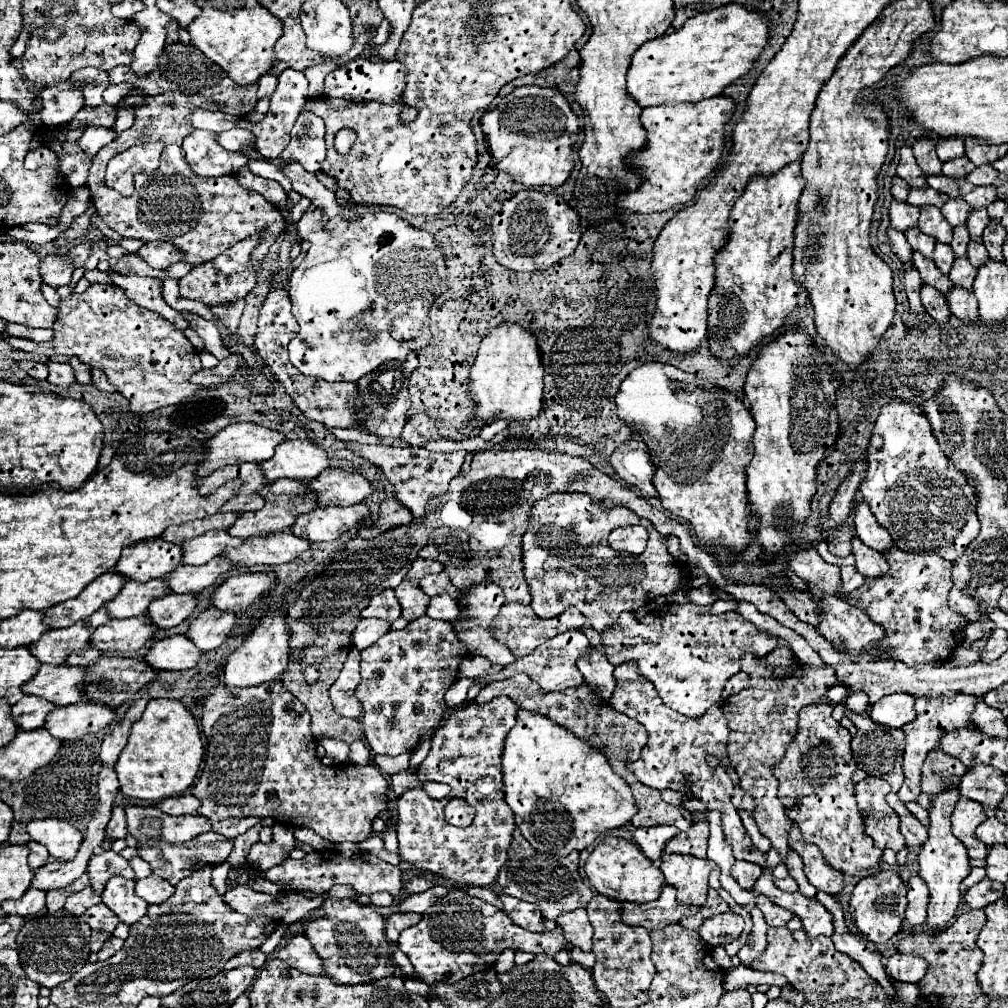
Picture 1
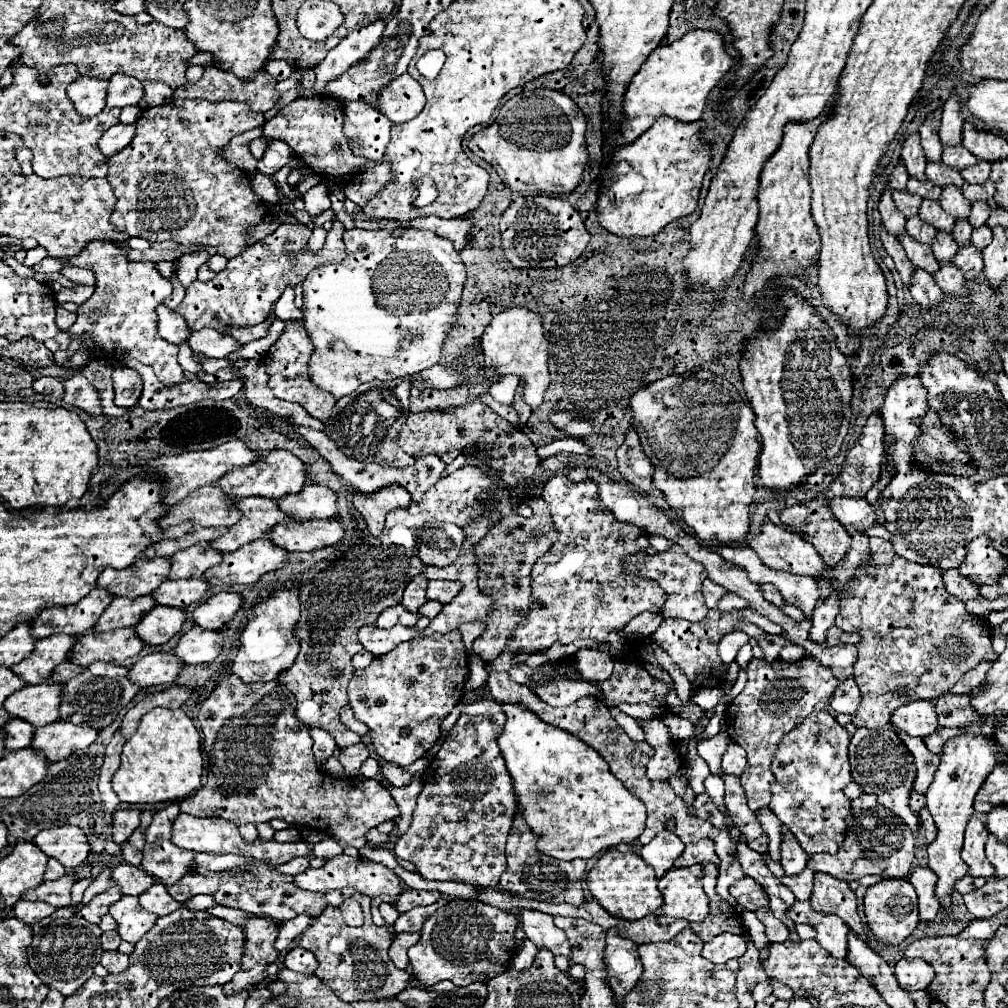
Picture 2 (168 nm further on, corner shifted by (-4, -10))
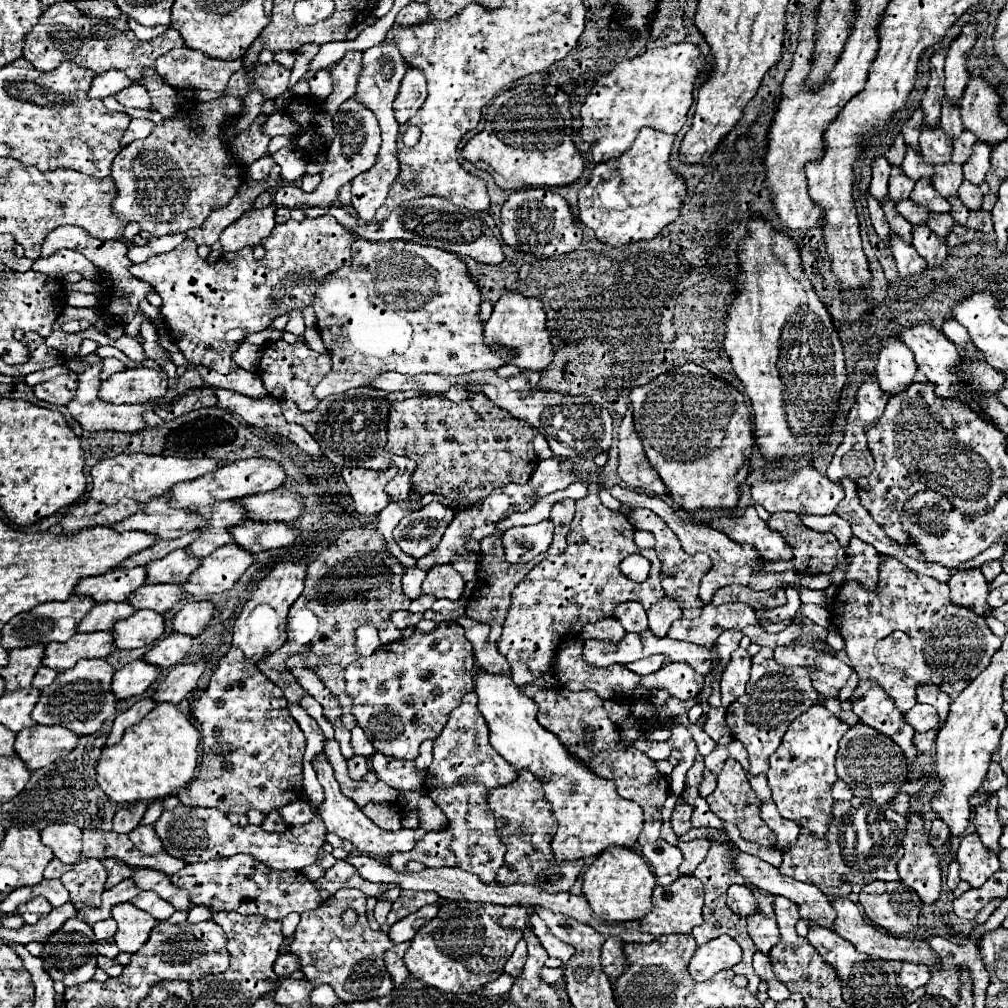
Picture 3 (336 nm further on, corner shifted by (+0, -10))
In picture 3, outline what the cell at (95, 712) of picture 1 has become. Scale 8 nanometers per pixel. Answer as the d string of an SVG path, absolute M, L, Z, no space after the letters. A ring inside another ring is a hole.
M32 726L16 734L14 750L28 770L38 770L56 760L56 756L74 750L78 736L64 726Z

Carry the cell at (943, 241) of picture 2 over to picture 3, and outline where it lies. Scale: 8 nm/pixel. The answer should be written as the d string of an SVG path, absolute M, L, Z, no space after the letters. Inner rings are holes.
M930 212L930 218L928 218L928 226L934 234L938 234L940 238L946 238L954 226L954 220L950 214L936 214L936 212Z

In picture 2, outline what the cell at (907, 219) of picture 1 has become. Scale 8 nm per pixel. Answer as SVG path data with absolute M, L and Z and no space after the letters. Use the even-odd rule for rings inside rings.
M892 192L892 198L894 198L894 204L896 208L904 214L904 218L912 218L918 214L918 208L920 208L920 196L916 194L908 194L908 192Z

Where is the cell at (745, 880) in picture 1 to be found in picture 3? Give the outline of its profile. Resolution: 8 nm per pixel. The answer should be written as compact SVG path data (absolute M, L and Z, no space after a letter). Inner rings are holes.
M730 886L728 888L728 906L734 914L738 916L750 916L756 912L756 900L754 900L754 894L748 886Z

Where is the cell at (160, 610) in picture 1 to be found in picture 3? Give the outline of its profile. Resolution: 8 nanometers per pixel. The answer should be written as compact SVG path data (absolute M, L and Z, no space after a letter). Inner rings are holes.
M136 610L132 616L116 622L112 628L114 646L132 650L154 644L164 632L164 618L152 610Z

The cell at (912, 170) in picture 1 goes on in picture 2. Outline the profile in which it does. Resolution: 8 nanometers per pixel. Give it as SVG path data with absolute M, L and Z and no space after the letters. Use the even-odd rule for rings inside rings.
M914 132L906 138L906 142L902 146L902 162L904 162L910 178L926 180L926 174L924 174L926 156L924 156L924 150L920 146L920 134L918 132Z

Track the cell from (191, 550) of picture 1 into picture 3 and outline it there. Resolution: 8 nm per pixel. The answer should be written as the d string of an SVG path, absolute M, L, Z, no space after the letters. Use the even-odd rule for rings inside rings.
M174 550L156 562L148 562L146 584L182 584L198 568L198 564L198 558L184 550Z

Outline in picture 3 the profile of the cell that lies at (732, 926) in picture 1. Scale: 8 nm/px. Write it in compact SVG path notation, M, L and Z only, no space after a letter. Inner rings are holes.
M720 936L710 940L704 946L698 946L690 964L688 972L696 982L710 980L724 968L732 968L742 958L742 948L730 936Z

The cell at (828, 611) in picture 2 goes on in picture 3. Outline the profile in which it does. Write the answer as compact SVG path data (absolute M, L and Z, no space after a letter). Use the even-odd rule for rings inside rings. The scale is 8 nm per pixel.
M762 648L752 658L752 676L748 680L746 694L726 708L726 720L732 730L732 736L740 740L750 754L750 774L768 772L768 758L780 746L790 722L794 722L816 702L818 692L812 688L810 668L776 666L774 652L770 648Z

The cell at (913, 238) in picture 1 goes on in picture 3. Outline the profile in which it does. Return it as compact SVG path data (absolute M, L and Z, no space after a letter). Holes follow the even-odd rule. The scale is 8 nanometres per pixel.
M910 198L908 200L904 200L904 202L896 202L896 210L910 222L910 224L926 224L926 220L928 220L928 210L924 210L924 206L920 206L920 204L916 204L916 202L910 202Z

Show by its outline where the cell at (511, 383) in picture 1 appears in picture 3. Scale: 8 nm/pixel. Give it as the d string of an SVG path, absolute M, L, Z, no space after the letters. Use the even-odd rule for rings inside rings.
M518 292L504 294L494 304L494 312L492 312L490 320L486 322L484 332L486 332L488 340L492 340L492 342L498 340L502 346L516 350L512 364L516 364L518 368L542 372L544 368L548 368L548 364L554 358L554 350L552 350L552 342L550 342L552 338L546 328L546 312L544 312L544 306L538 298L526 298Z

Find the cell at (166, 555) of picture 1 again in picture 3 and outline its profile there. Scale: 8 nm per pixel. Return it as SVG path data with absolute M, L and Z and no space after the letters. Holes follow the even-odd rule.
M114 568L98 578L84 578L76 584L76 596L92 598L94 602L124 602L130 592L142 586L146 570L140 568Z

